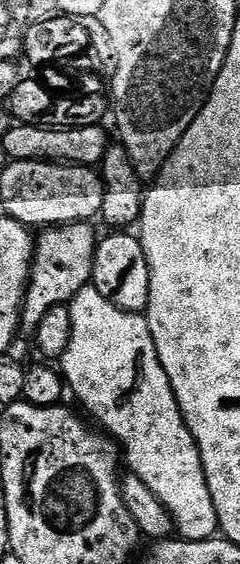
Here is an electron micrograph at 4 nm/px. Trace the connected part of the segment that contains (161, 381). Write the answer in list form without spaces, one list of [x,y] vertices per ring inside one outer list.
[[[92,283],[68,302],[71,343],[59,358],[66,386],[101,420],[100,428],[125,448],[128,468],[160,499],[186,541],[208,541],[219,533],[215,503],[207,487],[195,439],[179,411],[167,371],[159,363],[148,320],[103,299]]]

